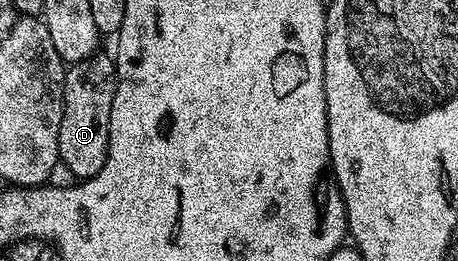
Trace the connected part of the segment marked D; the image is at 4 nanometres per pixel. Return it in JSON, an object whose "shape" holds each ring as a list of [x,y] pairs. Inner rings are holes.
{"shape":[[[96,54],[70,65],[63,78],[63,117],[59,131],[60,165],[75,175],[76,181],[87,180],[101,166],[109,150],[109,110],[115,93],[115,62],[110,55]]]}

